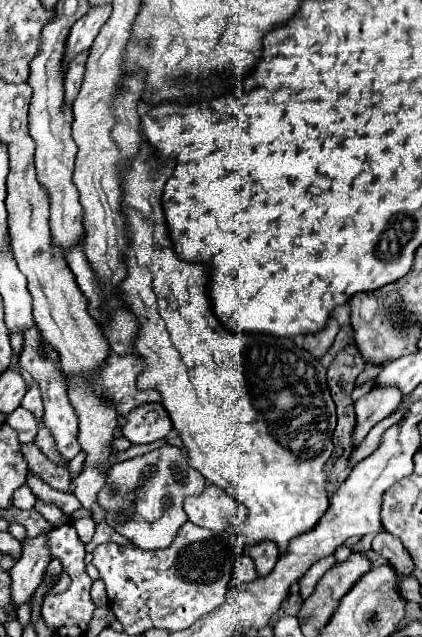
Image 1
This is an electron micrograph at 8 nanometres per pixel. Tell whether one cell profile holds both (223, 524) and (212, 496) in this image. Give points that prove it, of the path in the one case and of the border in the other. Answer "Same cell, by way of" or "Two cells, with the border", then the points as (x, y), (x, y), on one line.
Same cell, by way of (209, 512)

